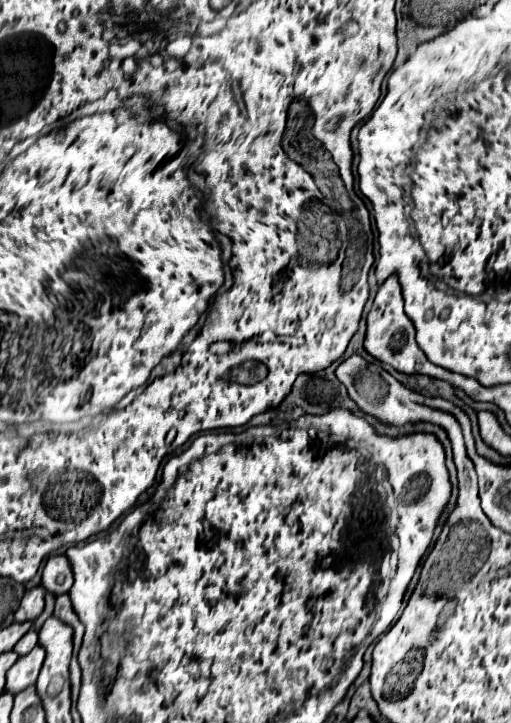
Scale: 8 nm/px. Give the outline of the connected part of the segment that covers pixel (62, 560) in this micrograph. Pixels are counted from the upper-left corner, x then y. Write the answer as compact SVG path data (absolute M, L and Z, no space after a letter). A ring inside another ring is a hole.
M52 555L46 561L44 573L42 573L42 587L54 595L62 595L68 593L68 589L72 587L72 571L70 571L70 563L66 559L66 555ZM58 575L64 575L64 583L58 583Z

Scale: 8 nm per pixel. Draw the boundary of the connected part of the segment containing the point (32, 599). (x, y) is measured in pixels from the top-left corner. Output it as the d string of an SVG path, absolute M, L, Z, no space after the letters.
M36 587L32 591L26 591L22 603L20 603L20 609L16 611L14 619L16 623L24 623L24 621L36 621L38 615L42 613L44 609L44 589L42 587Z

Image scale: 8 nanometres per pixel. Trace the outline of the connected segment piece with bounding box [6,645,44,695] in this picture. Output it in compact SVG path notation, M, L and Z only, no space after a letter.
M40 645L36 649L32 649L32 653L20 657L12 665L12 669L6 673L6 691L16 695L16 693L20 693L20 689L34 685L38 679L42 661L44 661L44 649Z

